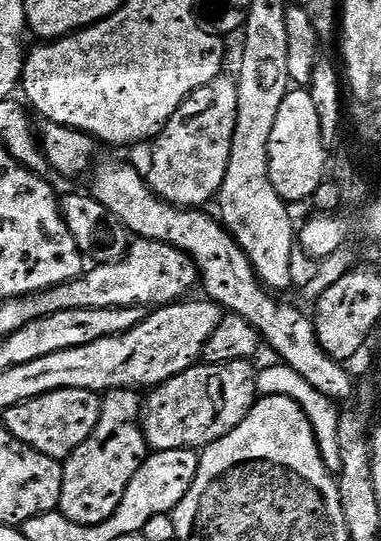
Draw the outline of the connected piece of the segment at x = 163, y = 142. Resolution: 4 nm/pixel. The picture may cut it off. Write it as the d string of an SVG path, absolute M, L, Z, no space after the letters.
M222 73L216 75L215 78L207 85L203 85L199 89L195 89L183 101L183 105L179 105L179 109L171 117L171 121L167 121L165 128L157 134L157 138L152 140L153 156L149 159L149 171L147 170L147 182L152 191L157 195L158 199L165 200L166 203L173 204L174 207L182 209L201 209L218 198L223 185L223 177L227 177L227 160L231 157L231 137L235 137L235 117L237 116L237 80L232 74Z

